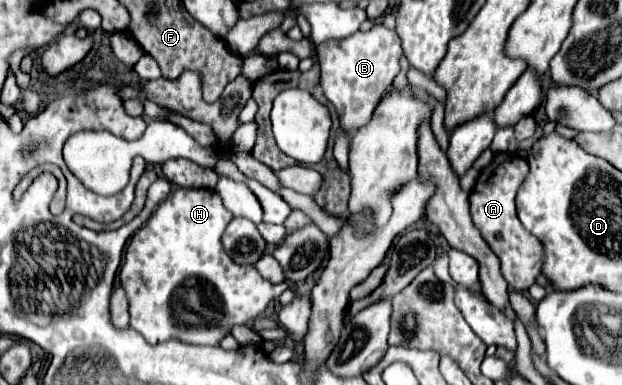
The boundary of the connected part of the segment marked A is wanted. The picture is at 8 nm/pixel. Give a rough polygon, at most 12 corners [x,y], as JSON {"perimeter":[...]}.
{"perimeter":[[498,153],[470,215],[510,291],[540,275],[544,249],[516,217],[528,161]]}

